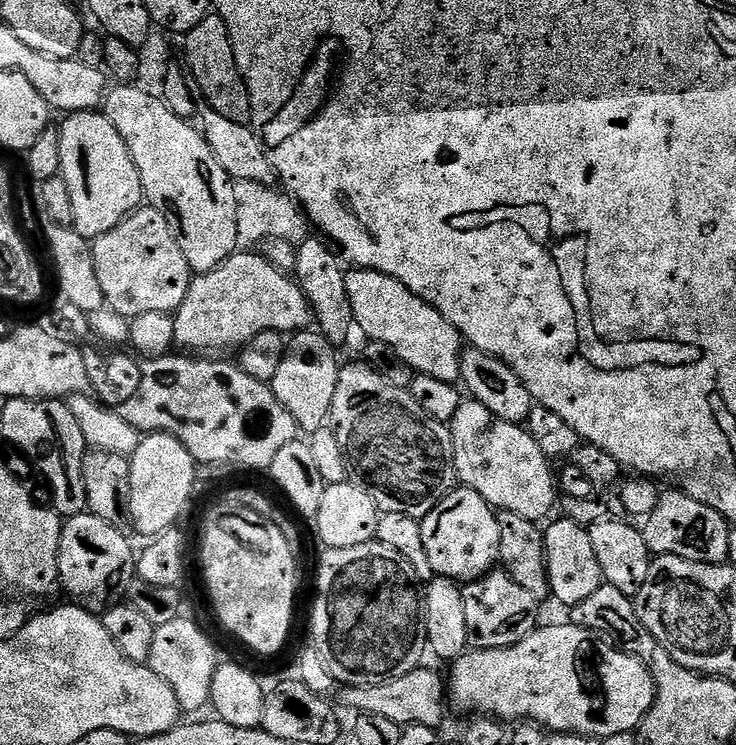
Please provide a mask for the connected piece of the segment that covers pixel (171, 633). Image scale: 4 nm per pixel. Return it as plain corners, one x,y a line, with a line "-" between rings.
181,614
174,622
166,622
166,626
156,628
147,665
170,686
170,690
174,690
174,698
178,698
181,709
188,713
209,707
214,670
221,662
222,656
216,653
215,642
194,621
187,620
187,615

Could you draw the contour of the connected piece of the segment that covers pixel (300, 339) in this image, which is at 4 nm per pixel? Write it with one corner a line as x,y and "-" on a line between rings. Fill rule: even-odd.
301,330
287,341
282,358
282,366
278,366
278,374
270,381
272,393
290,410
294,418
297,429
306,430
305,433
311,434
318,429
325,427
329,423
332,415
332,403
334,402
334,390
338,386
338,374
341,365
336,364
337,349
323,336
319,330

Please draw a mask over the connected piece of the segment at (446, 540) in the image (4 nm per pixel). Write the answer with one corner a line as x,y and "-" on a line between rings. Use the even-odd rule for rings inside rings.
463,486
452,489
451,494
442,498
430,514
426,514
420,521
422,530
422,543
426,546
426,555
430,558
430,566
436,576
445,576
447,580
467,582
484,576
497,567
500,558
500,539
498,538
498,512
491,508
474,490

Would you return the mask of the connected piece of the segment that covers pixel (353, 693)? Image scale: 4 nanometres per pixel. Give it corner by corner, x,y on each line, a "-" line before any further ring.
421,666
410,670
410,674
402,674
402,678
390,678
384,684
367,684
366,686
344,686
338,692
338,704
354,706
362,714
379,714
382,718
390,718
390,722
398,725
417,724
443,729
444,711
449,711
450,704
446,699
446,680
432,668

